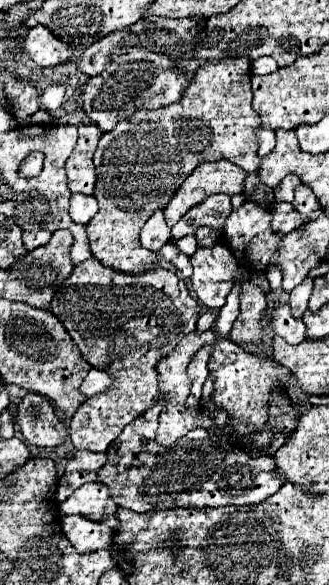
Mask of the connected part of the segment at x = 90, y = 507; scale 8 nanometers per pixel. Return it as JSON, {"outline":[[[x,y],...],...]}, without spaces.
{"outline":[[[87,483],[75,489],[61,505],[63,515],[81,515],[97,523],[109,525],[113,531],[119,529],[119,519],[115,517],[117,505],[111,501],[109,489],[103,483]]]}

